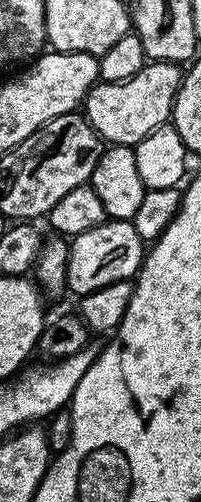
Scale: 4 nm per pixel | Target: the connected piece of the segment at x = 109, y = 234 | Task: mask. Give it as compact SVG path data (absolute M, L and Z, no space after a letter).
M108 219L100 227L92 227L92 231L76 235L69 242L69 247L66 288L71 294L78 293L79 298L92 291L100 291L100 287L131 280L142 268L144 260L144 243L140 235L136 235L133 221Z

